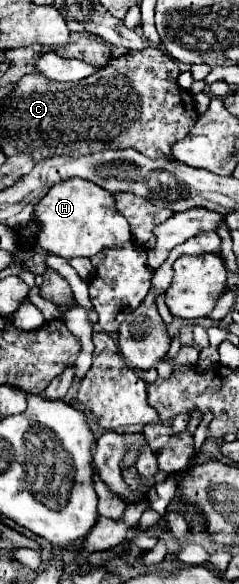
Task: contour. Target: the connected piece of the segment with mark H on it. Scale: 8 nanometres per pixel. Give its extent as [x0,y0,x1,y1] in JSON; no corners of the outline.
[25,177,131,275]

